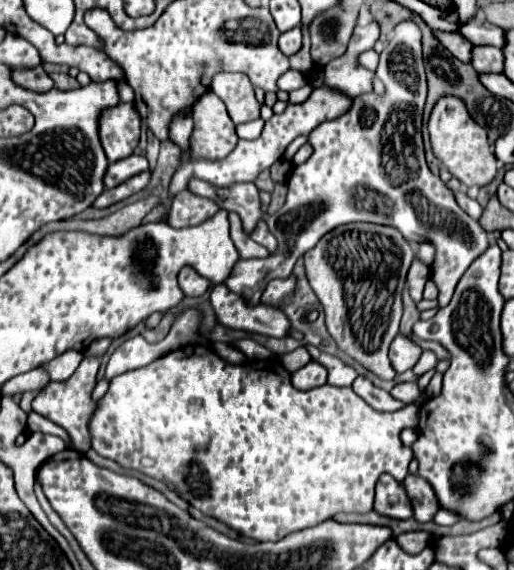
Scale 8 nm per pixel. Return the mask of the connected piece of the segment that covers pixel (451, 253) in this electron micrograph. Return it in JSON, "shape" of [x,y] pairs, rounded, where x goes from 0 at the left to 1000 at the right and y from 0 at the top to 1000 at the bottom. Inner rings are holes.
{"shape":[[[788,35],[768,46],[765,67],[741,91],[733,137],[749,147],[749,165],[737,168],[722,161],[687,172],[683,189],[667,204],[621,218],[601,235],[605,253],[589,253],[570,274],[574,295],[558,319],[558,354],[519,382],[523,404],[539,418],[539,439],[519,453],[467,454],[438,491],[442,505],[469,516],[484,533],[504,530],[523,491],[566,484],[578,453],[605,439],[628,411],[679,389],[765,396],[796,425],[839,425],[846,432],[846,456],[835,474],[839,491],[854,505],[854,537],[866,537],[877,526],[901,477],[951,435],[955,421],[947,407],[928,386],[909,379],[893,358],[885,358],[881,337],[854,309],[839,305],[827,284],[819,221],[831,175],[831,140],[819,91],[819,53],[807,39]],[[745,242],[749,253],[780,253],[780,326],[765,326],[745,295]],[[698,330],[722,347],[726,368],[698,368],[691,361]]]}

